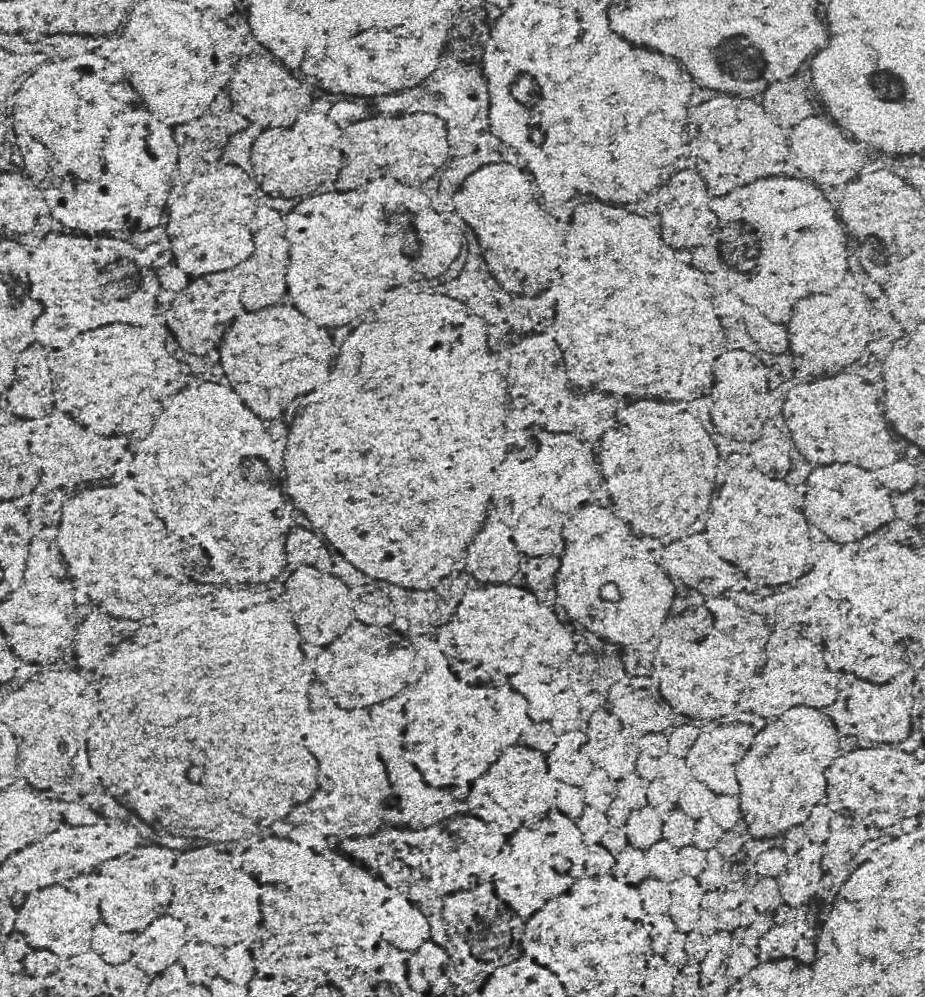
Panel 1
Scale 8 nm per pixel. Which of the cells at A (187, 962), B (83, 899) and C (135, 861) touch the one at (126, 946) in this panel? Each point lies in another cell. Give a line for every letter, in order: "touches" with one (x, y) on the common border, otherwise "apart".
A: apart
B: touches (93, 933)
C: touches (116, 927)

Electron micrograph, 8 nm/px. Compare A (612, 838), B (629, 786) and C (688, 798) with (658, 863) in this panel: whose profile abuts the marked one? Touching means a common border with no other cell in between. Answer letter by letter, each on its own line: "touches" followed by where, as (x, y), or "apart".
A: apart
B: apart
C: apart

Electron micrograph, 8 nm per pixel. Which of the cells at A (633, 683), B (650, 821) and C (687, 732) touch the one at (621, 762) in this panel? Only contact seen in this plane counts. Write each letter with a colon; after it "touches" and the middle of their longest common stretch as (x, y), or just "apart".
A: touches (622, 723)
B: apart
C: apart

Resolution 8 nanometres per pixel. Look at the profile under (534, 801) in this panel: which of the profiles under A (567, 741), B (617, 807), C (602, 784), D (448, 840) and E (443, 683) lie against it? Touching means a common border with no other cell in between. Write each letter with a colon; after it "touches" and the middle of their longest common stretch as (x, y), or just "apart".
A: touches (548, 771)
B: apart
C: apart
D: touches (484, 822)
E: touches (494, 763)

